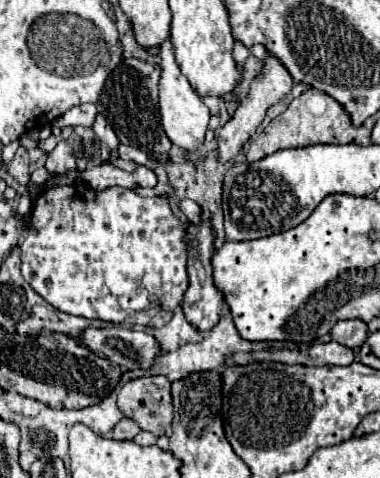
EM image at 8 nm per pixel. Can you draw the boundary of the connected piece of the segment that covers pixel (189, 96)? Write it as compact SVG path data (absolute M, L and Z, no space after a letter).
M162 57L162 75L160 75L160 93L158 93L158 101L160 101L160 121L162 127L168 135L168 139L182 147L184 151L192 153L198 151L204 143L204 133L208 129L208 121L210 121L210 111L208 107L202 103L202 99L194 93L192 85L188 83L188 79L180 73L180 67L176 65L174 57Z

